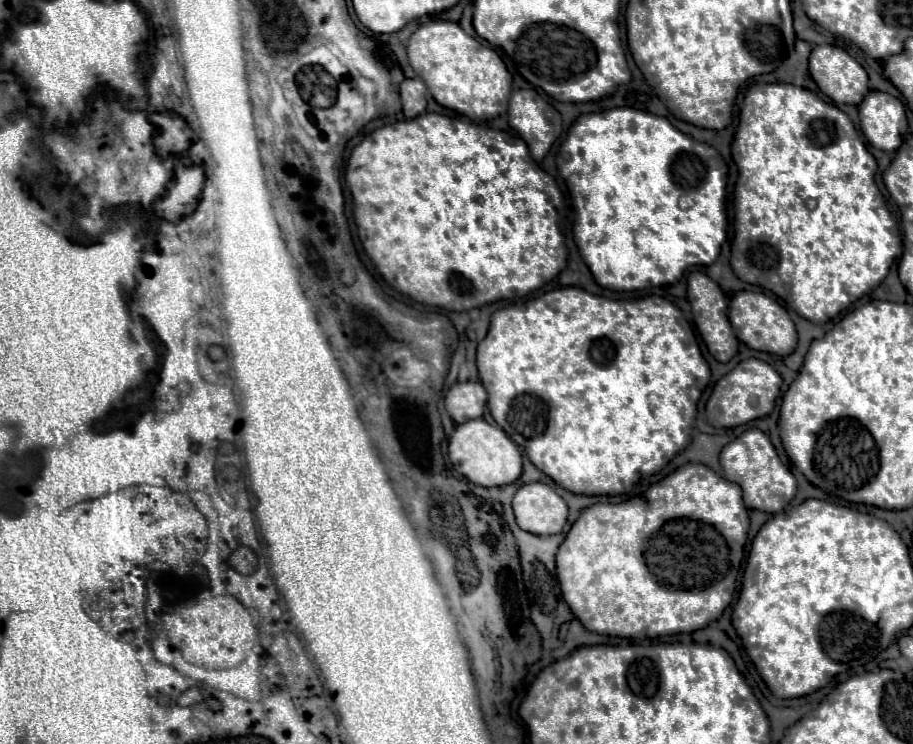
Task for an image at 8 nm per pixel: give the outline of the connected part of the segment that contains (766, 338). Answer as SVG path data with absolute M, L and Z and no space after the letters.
M753 291L735 293L729 303L729 321L739 341L743 341L747 347L755 351L765 351L785 357L793 353L797 347L797 331L789 313L785 311L783 305L779 305L775 299L767 297L765 293L753 293Z

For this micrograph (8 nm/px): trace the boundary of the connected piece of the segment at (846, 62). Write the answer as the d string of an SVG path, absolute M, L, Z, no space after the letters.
M837 45L813 47L809 73L819 89L835 103L859 105L869 91L867 71Z

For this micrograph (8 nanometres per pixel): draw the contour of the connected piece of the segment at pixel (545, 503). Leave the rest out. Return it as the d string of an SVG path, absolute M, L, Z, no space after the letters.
M547 483L521 485L513 497L517 525L535 535L555 535L567 523L567 503Z

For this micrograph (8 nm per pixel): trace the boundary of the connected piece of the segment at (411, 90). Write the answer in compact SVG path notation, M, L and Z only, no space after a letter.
M405 79L399 87L401 101L403 101L403 113L407 119L413 119L425 111L425 93L427 87L421 79Z

